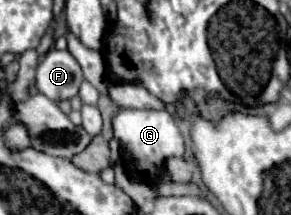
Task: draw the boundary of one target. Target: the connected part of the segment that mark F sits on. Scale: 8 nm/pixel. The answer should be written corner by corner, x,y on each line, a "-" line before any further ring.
50,49
36,69
36,89
48,99
72,99
78,95
82,83
82,71
76,59
68,51

